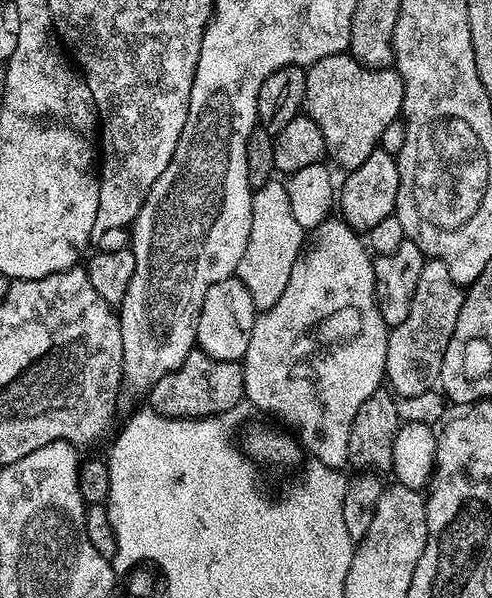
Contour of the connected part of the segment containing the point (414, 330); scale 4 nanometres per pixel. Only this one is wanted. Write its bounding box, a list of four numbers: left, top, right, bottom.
[385,261,464,399]

